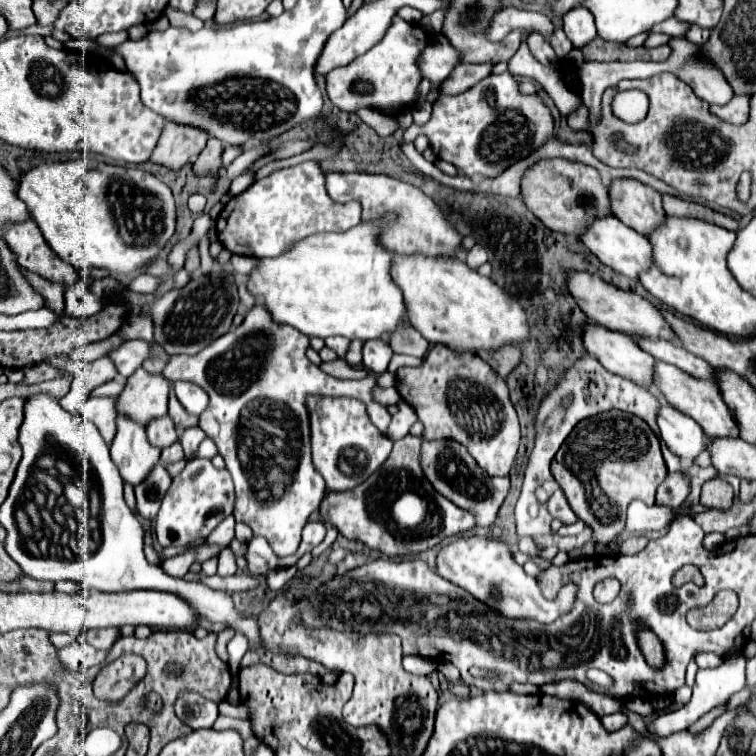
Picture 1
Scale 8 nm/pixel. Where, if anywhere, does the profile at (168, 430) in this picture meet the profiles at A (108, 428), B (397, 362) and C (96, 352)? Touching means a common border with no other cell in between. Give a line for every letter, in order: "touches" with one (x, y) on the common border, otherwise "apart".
A: apart
B: apart
C: apart

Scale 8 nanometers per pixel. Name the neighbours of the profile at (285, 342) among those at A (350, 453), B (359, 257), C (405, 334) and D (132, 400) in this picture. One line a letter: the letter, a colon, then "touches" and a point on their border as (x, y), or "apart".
A: touches (310, 430)
B: touches (282, 322)
C: apart
D: touches (167, 377)

